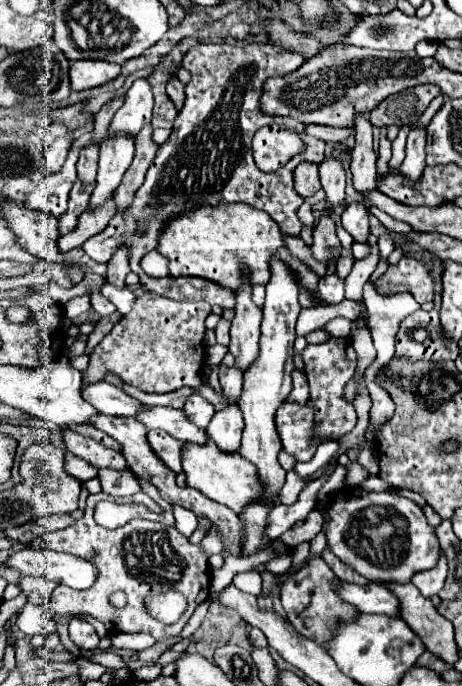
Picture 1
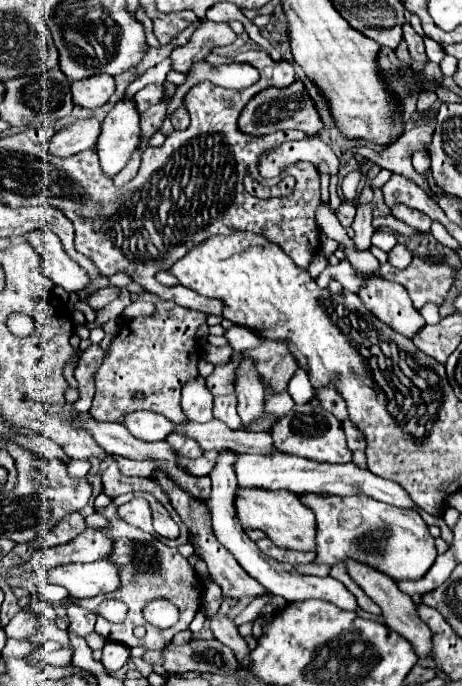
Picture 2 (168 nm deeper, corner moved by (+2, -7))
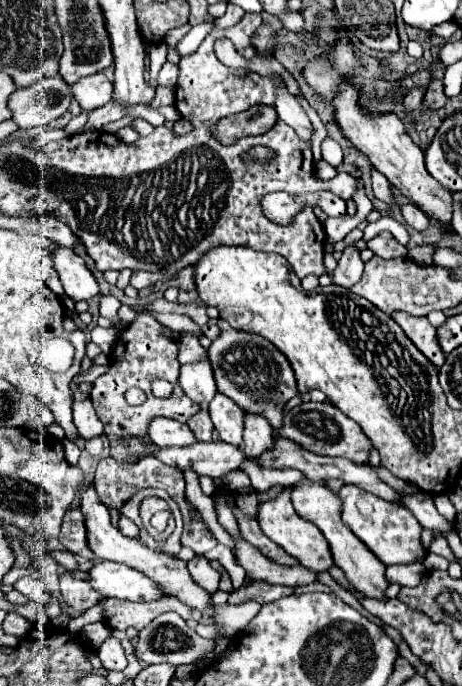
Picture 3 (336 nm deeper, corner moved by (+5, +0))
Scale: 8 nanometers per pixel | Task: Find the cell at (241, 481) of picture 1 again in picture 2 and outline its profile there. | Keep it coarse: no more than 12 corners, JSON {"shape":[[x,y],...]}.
{"shape":[[237,492],[237,518],[273,544],[315,552],[315,514],[295,492]]}

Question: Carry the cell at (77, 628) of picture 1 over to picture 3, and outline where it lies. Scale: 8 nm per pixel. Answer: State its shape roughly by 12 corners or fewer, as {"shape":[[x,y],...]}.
{"shape":[[58,565],[62,597],[76,613],[104,597]]}

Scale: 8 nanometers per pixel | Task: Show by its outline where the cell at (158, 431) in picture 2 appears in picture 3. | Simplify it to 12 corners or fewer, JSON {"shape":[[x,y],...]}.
{"shape":[[168,417],[150,421],[148,437],[156,445],[192,445],[186,423]]}

